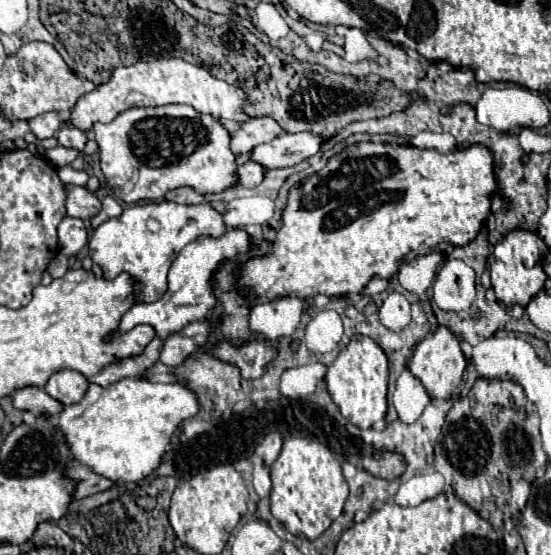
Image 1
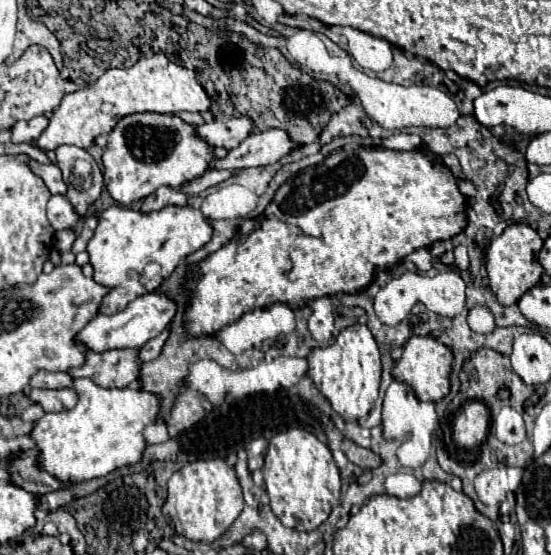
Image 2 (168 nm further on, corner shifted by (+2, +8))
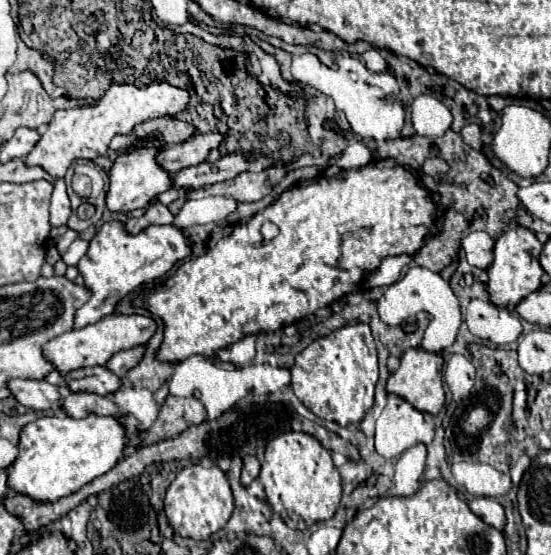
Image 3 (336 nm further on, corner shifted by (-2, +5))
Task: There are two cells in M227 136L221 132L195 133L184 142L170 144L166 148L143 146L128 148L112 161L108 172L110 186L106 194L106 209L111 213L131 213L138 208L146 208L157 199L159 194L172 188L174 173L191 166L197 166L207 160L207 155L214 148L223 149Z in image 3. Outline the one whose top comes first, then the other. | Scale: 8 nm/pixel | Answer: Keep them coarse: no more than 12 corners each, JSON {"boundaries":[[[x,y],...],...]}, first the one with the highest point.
{"boundaries":[[[221,132],[195,133],[168,145],[157,162],[177,173],[205,162],[210,150],[223,149]],[[133,146],[108,172],[106,209],[131,213],[172,188],[166,148]]]}

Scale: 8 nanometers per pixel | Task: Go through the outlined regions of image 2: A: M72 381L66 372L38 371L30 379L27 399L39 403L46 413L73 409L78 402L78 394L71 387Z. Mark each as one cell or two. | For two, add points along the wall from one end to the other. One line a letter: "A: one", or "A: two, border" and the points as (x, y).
A: two, border (71, 388), (50, 389), (29, 389)

